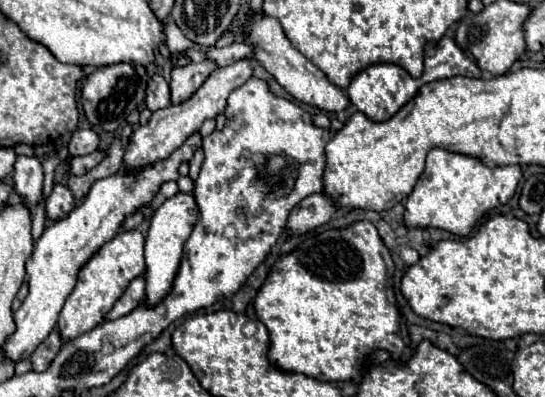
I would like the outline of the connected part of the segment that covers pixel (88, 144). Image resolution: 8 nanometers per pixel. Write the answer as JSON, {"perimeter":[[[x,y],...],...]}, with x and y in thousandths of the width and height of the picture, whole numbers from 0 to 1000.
{"perimeter":[[[145,325],[134,335],[130,355],[127,355],[127,390],[163,390],[171,380],[178,380],[182,370],[182,345],[174,330],[167,325]]]}

